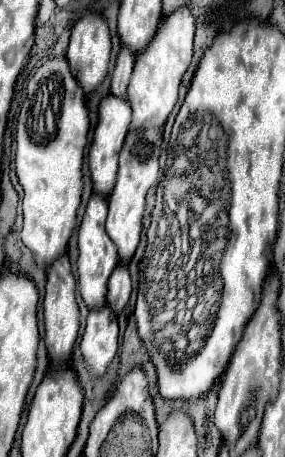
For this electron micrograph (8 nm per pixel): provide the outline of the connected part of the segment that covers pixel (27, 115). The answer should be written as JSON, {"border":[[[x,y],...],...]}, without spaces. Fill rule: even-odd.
{"border":[[[54,58],[48,60],[44,66],[40,66],[36,74],[28,80],[24,96],[26,100],[20,108],[20,116],[16,122],[16,176],[24,190],[22,198],[24,226],[20,238],[34,252],[36,264],[48,268],[48,264],[54,258],[66,252],[68,238],[76,226],[76,210],[80,206],[82,196],[82,160],[88,142],[90,118],[86,108],[86,94],[72,76],[66,58]]]}

